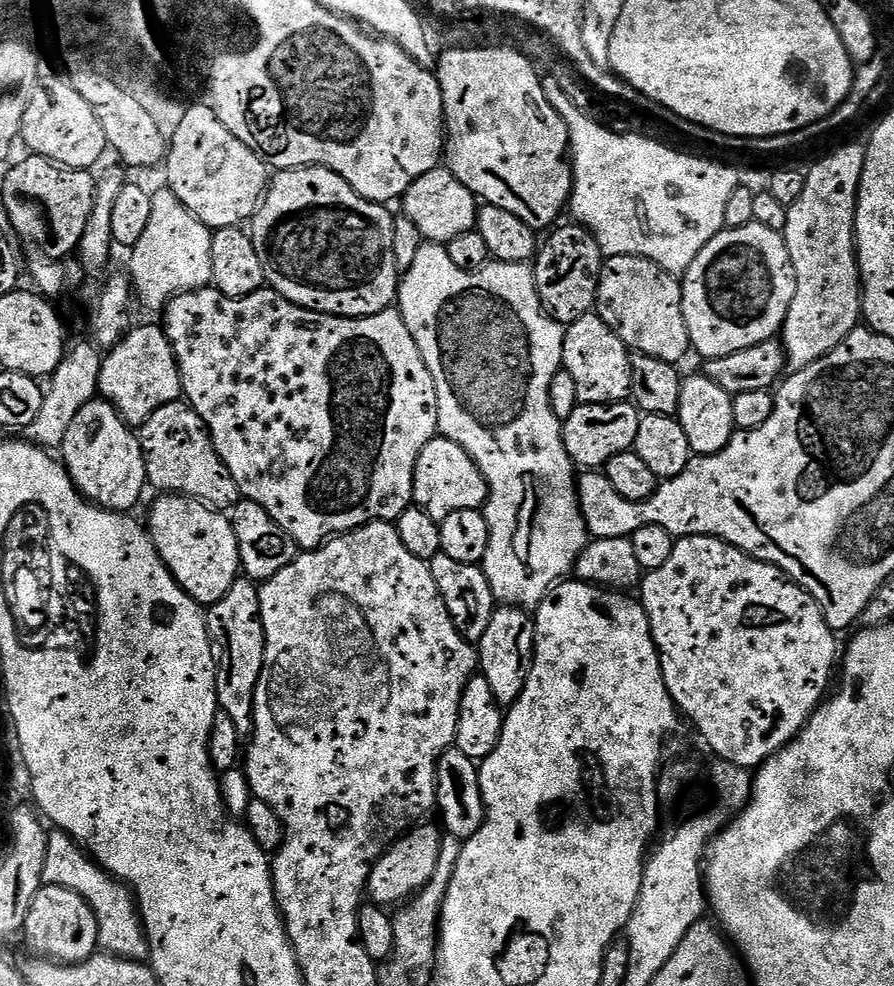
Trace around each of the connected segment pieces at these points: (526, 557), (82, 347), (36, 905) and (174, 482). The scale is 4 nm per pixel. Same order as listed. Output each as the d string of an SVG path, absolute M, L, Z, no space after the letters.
M431 242L421 243L418 255L414 258L414 266L403 273L398 284L398 311L406 322L430 374L434 378L434 386L438 390L438 432L450 442L454 442L475 462L476 469L484 475L488 484L488 499L482 509L490 528L490 544L486 550L486 558L482 565L486 578L492 587L492 593L501 605L525 610L534 610L544 600L544 595L561 583L575 569L576 560L590 537L588 527L582 518L582 510L576 493L577 477L574 475L572 459L566 454L564 445L564 429L562 422L554 414L550 406L550 382L556 372L561 371L564 362L565 329L555 320L545 316L540 308L540 299L536 293L536 273L528 264L493 263L477 275L466 274L466 270L458 270L454 262L450 262L447 247Z
M86 340L72 347L65 353L62 363L52 373L47 385L42 411L26 430L27 439L46 450L59 449L74 417L82 410L86 402L95 399L99 393L99 380L101 376L101 362L103 360L101 349L91 341Z
M44 884L34 894L30 910L22 929L22 937L33 948L33 953L44 958L51 958L62 964L80 964L91 956L97 955L99 928L94 910L78 894L62 886Z
M183 399L163 404L158 410L154 410L154 414L150 414L150 418L146 418L144 424L139 425L138 435L146 462L148 484L156 487L157 493L188 496L192 500L201 500L209 508L217 510L231 510L240 503L242 497L238 486L234 482L230 470L226 470L226 466L214 446L212 436L208 433L208 427L202 422L198 413L192 409L191 404Z

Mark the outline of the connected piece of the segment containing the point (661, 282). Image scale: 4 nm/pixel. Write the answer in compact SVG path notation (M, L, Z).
M610 256L605 259L602 270L600 271L600 281L598 282L598 294L596 295L595 315L602 318L602 322L606 322L606 326L610 326L610 330L614 330L614 334L618 334L618 338L622 338L622 342L633 353L641 356L653 356L662 362L670 362L679 365L680 359L684 355L689 355L692 343L690 342L690 334L686 330L686 318L682 310L682 284L677 277L672 276L666 270L662 270L652 260L647 260L641 256Z

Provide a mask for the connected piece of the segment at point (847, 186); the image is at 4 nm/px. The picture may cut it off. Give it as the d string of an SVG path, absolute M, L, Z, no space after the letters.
M844 144L837 152L824 156L812 169L807 169L798 202L788 208L784 227L786 250L790 250L790 262L796 275L794 302L784 319L782 343L784 359L792 372L800 372L806 366L818 362L830 350L845 340L862 320L862 285L860 263L856 260L856 199L864 169L865 145Z

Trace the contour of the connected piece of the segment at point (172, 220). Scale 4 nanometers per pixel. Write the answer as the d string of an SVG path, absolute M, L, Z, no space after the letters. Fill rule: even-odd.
M161 186L152 192L150 222L142 238L130 249L132 256L132 276L130 283L135 295L157 314L163 313L169 301L183 292L197 292L212 283L210 270L210 242L213 229L206 227L199 218L190 214L172 189Z

